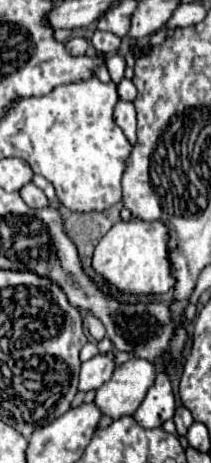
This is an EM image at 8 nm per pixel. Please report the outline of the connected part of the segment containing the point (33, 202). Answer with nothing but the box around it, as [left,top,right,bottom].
[21,184,49,208]

